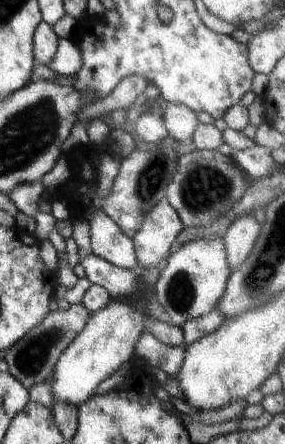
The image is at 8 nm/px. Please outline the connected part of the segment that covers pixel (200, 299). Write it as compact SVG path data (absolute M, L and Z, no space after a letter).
M215 233L208 237L175 243L165 264L158 272L157 280L154 282L154 298L158 306L155 306L155 312L151 316L157 316L159 320L165 320L170 325L180 328L186 320L199 318L211 312L218 306L232 271L228 263L223 234Z

